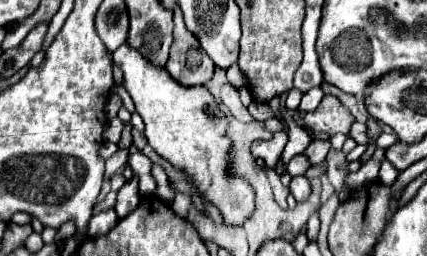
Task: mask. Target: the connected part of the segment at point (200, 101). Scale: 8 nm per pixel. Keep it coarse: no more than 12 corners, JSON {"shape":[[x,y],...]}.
{"shape":[[128,43],[112,57],[152,149],[242,225],[226,119]]}

